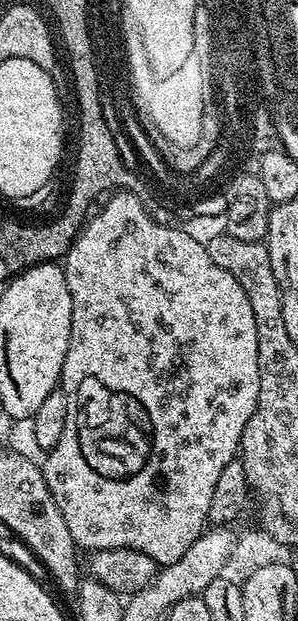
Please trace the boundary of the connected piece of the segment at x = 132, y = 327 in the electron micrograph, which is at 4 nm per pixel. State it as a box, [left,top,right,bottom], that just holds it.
[42,197,260,567]

